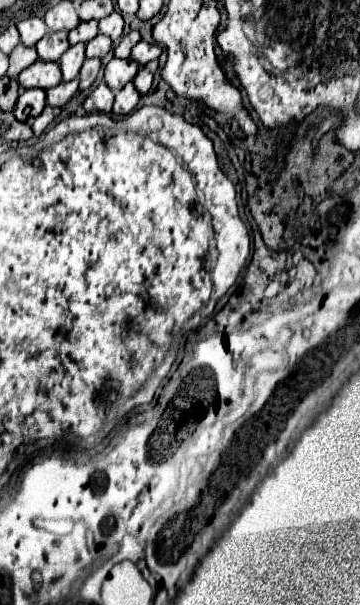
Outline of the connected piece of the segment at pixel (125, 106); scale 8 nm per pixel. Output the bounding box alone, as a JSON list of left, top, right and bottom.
[113,83,141,115]

